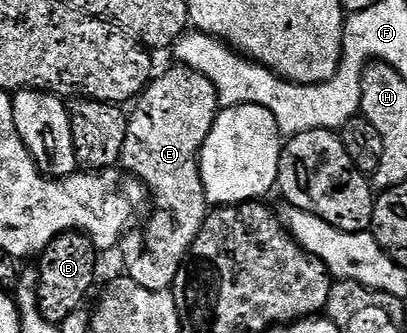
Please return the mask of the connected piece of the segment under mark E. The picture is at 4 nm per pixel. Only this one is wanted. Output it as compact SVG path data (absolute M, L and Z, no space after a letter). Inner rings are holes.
M175 66L169 72L164 72L155 77L149 83L148 87L144 89L142 95L135 101L134 107L131 109L128 117L128 133L126 134L126 142L124 143L124 149L119 158L121 165L125 164L142 183L148 187L148 192L152 195L152 204L156 209L152 212L152 217L148 220L148 225L144 228L144 237L141 240L136 240L128 248L128 253L124 256L124 264L126 267L126 274L134 282L138 282L138 286L146 286L146 290L158 290L159 292L169 291L173 286L172 283L176 280L176 275L180 272L180 267L185 267L186 261L189 259L192 251L192 244L196 240L196 235L204 229L205 220L209 219L210 216L210 201L207 193L204 192L204 182L202 174L200 173L200 152L204 148L206 138L210 134L210 130L214 126L216 121L216 113L220 111L220 97L216 95L216 88L210 82L210 78L206 78L202 73L195 72L192 68L185 68L183 66Z

